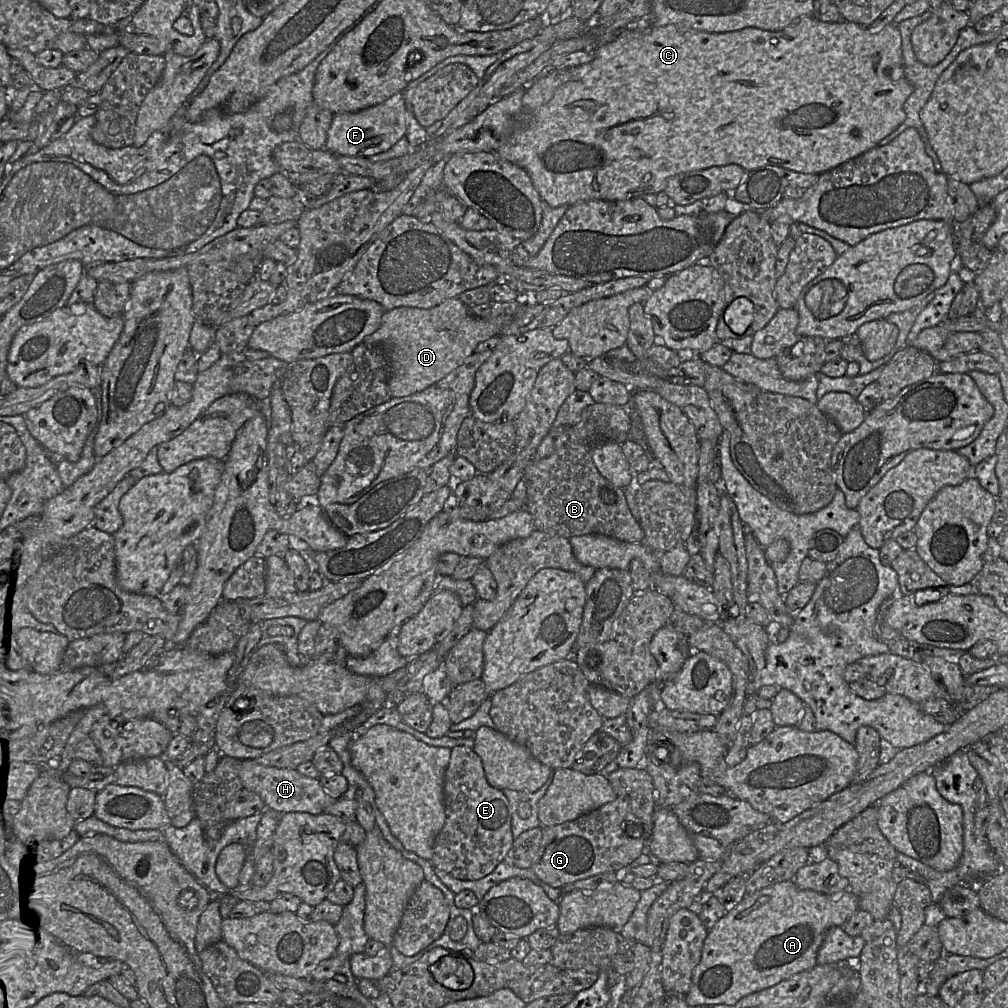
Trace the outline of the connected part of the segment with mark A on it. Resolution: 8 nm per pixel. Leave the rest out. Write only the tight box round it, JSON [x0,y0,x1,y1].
[684,880,859,1006]

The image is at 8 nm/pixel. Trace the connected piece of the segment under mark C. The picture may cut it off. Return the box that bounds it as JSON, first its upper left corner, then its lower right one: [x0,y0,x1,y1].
[495,16,913,207]

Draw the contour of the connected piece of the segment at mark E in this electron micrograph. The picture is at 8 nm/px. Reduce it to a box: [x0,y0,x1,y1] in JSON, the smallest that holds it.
[431,746,513,880]

